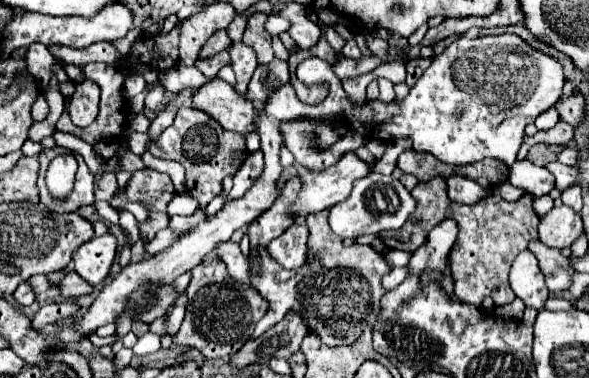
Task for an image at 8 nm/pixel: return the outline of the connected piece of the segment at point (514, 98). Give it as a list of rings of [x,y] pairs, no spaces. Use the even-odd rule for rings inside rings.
[[[492,35],[492,37],[476,37],[476,39],[466,39],[460,37],[452,45],[444,49],[444,53],[436,55],[432,59],[432,65],[426,69],[426,73],[416,81],[414,87],[410,87],[410,93],[404,99],[394,99],[390,103],[384,103],[380,99],[374,101],[364,101],[362,105],[354,105],[346,91],[342,89],[340,79],[334,75],[332,65],[322,61],[322,59],[306,59],[306,85],[316,85],[316,83],[328,83],[330,93],[328,97],[314,107],[304,105],[296,97],[292,85],[282,85],[278,87],[266,101],[264,101],[264,113],[274,117],[276,121],[298,121],[298,119],[328,119],[328,117],[340,117],[366,139],[378,139],[378,141],[394,141],[394,139],[410,139],[412,149],[416,153],[430,153],[442,163],[452,163],[452,165],[470,165],[478,163],[486,157],[500,159],[502,163],[508,163],[508,167],[516,161],[516,153],[522,145],[524,139],[524,127],[528,123],[534,123],[534,119],[550,109],[558,97],[562,95],[564,87],[564,73],[562,65],[532,49],[526,41],[522,41],[518,35]]]

